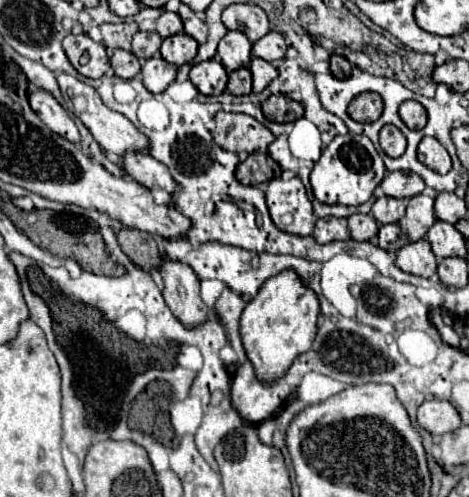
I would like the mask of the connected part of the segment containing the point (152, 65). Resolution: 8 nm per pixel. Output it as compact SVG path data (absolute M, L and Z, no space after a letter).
M156 54L142 66L142 82L148 92L160 94L168 88L170 82L174 82L176 70L178 68L174 64L168 64L160 54Z

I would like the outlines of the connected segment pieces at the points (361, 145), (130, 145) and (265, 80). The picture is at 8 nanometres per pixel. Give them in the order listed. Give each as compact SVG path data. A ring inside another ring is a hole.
M346 134L346 136L336 136L322 150L322 156L314 164L314 170L310 174L310 186L312 186L314 198L322 204L360 206L372 198L374 188L384 178L384 172L386 172L384 162L378 156L370 138L358 136L358 134Z
M58 74L56 80L58 80L60 92L62 92L62 98L64 98L68 110L82 120L82 124L90 130L90 134L102 146L102 150L106 150L110 154L116 154L116 156L122 156L126 150L146 150L148 148L146 136L140 134L136 130L136 126L126 116L122 116L122 114L106 108L104 102L100 100L98 92L92 86L80 82L78 78L74 78L70 74ZM78 102L82 102L82 104L78 104Z
M252 58L250 72L252 72L252 82L254 82L254 88L252 88L254 94L262 92L278 76L278 70L270 62L260 60L260 58Z

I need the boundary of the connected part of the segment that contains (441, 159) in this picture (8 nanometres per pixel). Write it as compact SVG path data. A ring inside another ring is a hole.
M430 136L422 138L422 142L420 142L418 160L438 174L446 174L452 166L450 164L450 154L446 152L446 148L436 138L430 138Z

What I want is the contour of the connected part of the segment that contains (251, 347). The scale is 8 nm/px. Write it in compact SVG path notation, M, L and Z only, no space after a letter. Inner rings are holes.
M284 270L274 278L266 280L256 298L248 302L240 318L240 336L248 360L254 366L256 378L260 382L276 382L282 378L292 362L310 350L316 338L316 320L320 316L318 296L298 282L298 274L294 270Z

